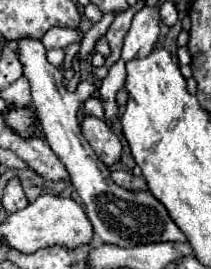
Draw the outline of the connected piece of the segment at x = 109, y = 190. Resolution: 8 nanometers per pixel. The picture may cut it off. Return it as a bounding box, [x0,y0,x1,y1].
[18,39,186,247]

